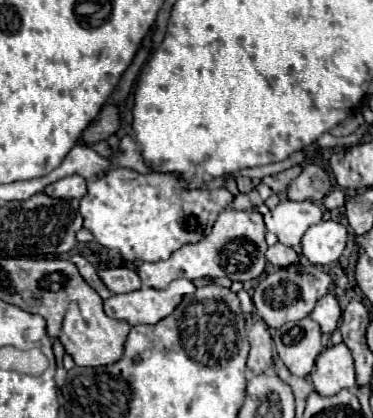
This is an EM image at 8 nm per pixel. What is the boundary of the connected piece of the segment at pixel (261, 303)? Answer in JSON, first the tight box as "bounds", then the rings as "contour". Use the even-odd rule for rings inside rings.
{"bounds":[253,264,331,328],"contour":[[[293,264],[289,268],[281,268],[273,274],[267,274],[255,288],[253,304],[257,308],[257,314],[265,320],[269,328],[281,328],[289,320],[301,320],[313,312],[315,302],[329,292],[331,278],[329,274],[319,266],[303,266]]]}

